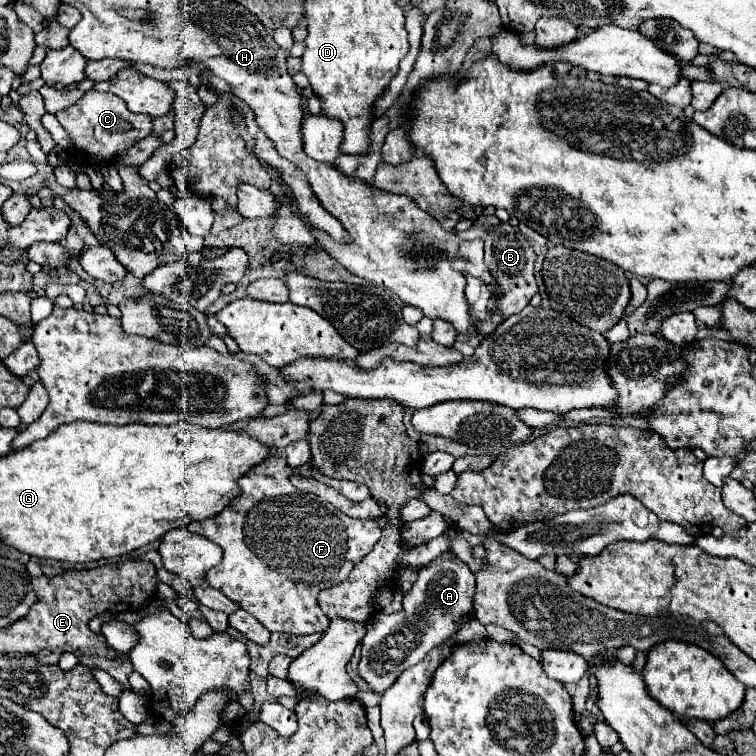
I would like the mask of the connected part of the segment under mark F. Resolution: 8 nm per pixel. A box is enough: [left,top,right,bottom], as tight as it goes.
[188,453,380,635]

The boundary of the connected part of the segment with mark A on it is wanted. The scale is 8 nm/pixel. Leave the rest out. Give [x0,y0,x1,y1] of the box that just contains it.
[358,551,474,693]

